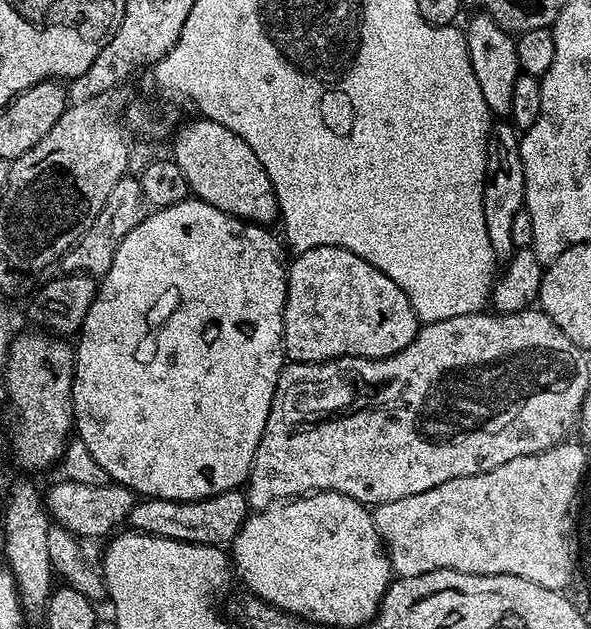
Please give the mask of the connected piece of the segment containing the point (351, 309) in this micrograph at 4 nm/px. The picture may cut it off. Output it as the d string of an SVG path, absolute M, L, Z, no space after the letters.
M316 246L307 252L297 253L293 259L289 261L286 273L286 305L282 315L282 346L287 361L323 364L337 356L379 360L404 350L418 333L420 321L404 290L400 290L392 278L376 270L376 266L352 254L352 250L344 250L340 246Z

